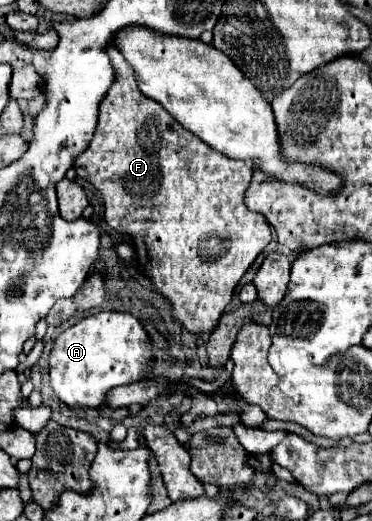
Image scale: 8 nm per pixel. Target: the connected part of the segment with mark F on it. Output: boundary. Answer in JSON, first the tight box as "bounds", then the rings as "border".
{"bounds":[75,48,271,334],"border":[[[107,48],[117,78],[101,102],[99,126],[91,146],[75,160],[77,176],[89,180],[103,196],[105,222],[117,232],[133,238],[135,252],[149,264],[147,276],[171,302],[175,320],[193,334],[209,334],[225,306],[231,302],[233,290],[253,260],[271,242],[271,226],[267,220],[245,206],[245,190],[251,184],[251,166],[239,160],[229,160],[221,152],[203,144],[187,132],[161,104],[143,96],[135,84],[131,64],[123,60],[119,48]]]}

